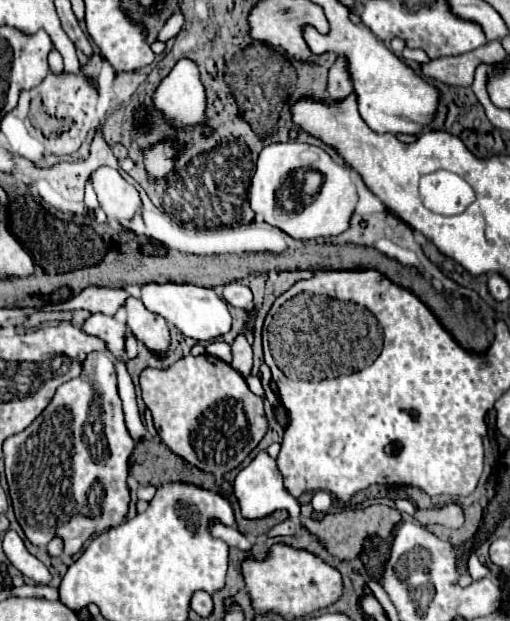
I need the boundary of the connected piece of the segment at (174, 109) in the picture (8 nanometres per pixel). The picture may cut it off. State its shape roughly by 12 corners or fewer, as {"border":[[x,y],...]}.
{"border":[[179,60],[153,102],[171,124],[205,122],[197,66]]}

